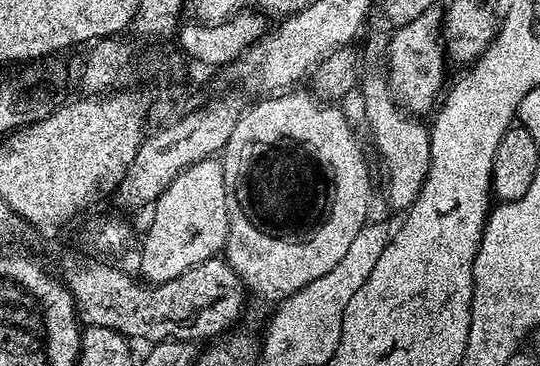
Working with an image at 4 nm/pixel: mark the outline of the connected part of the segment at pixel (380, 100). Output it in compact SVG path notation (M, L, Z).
M382 73L365 78L361 82L363 114L371 129L371 142L383 161L383 194L393 209L406 212L411 209L415 197L421 192L423 181L431 167L431 132L426 125L419 123L422 121L418 117L408 114L395 101Z

